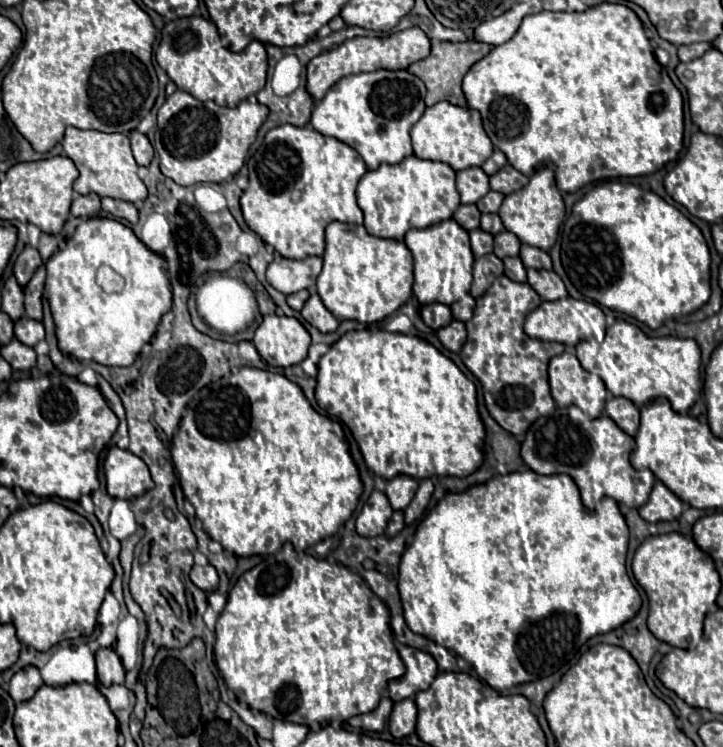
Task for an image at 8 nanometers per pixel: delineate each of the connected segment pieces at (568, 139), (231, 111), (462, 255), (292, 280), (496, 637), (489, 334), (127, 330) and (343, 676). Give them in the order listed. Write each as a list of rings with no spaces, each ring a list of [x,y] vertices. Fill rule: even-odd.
[[[604,2],[596,8],[584,10],[584,12],[538,12],[532,16],[526,16],[514,34],[512,40],[496,46],[490,50],[486,58],[476,62],[468,74],[464,76],[462,90],[466,96],[466,106],[472,110],[478,110],[482,116],[484,130],[488,138],[492,140],[494,148],[502,150],[508,158],[508,164],[516,168],[518,172],[524,172],[530,176],[534,170],[540,170],[544,166],[550,166],[556,176],[556,186],[562,192],[576,192],[582,186],[598,180],[610,180],[610,178],[634,178],[634,176],[646,176],[660,170],[666,162],[674,160],[678,152],[682,150],[682,132],[684,132],[684,100],[678,88],[668,78],[666,70],[658,64],[654,58],[654,50],[644,36],[642,22],[638,16],[624,4],[610,4]]]
[[[176,90],[158,110],[158,130],[162,138],[154,142],[160,156],[160,170],[180,186],[202,182],[228,182],[244,166],[248,148],[256,140],[258,128],[268,118],[268,108],[260,102],[240,102],[236,108],[224,108],[214,102],[200,102],[188,92]]]
[[[444,220],[436,226],[422,230],[410,230],[404,244],[414,256],[414,296],[420,304],[454,304],[460,296],[468,294],[472,284],[472,264],[474,254],[470,250],[468,232],[454,220]]]
[[[316,256],[304,260],[276,258],[266,272],[268,282],[282,294],[294,294],[304,288],[314,288],[322,270],[322,260]]]
[[[532,470],[512,472],[500,478],[490,480],[482,486],[472,486],[462,494],[446,494],[434,510],[426,514],[426,518],[418,524],[414,542],[406,548],[400,560],[400,574],[398,574],[398,590],[404,606],[404,618],[412,632],[456,652],[464,660],[468,660],[478,676],[492,686],[494,690],[506,690],[524,682],[534,682],[558,672],[564,664],[568,664],[578,648],[596,634],[606,634],[620,624],[628,622],[640,610],[640,594],[630,582],[626,574],[626,548],[628,548],[628,526],[618,510],[618,504],[612,498],[600,500],[594,512],[590,512],[582,500],[578,486],[568,474],[554,474],[554,476],[540,476]]]
[[[498,276],[488,292],[476,300],[476,312],[466,322],[468,340],[460,350],[464,366],[480,380],[484,402],[492,418],[510,434],[522,436],[534,420],[548,416],[556,410],[548,386],[548,362],[564,352],[564,344],[542,342],[524,334],[524,318],[528,312],[540,306],[538,294],[528,284],[512,282],[506,276]],[[518,310],[520,310],[520,350],[518,350]]]
[[[86,218],[78,224],[74,236],[68,240],[62,252],[56,252],[46,262],[46,298],[52,310],[58,348],[80,362],[98,362],[104,366],[132,366],[136,356],[140,354],[142,346],[150,342],[154,336],[160,320],[164,314],[172,310],[172,292],[170,282],[164,274],[164,258],[150,252],[134,232],[112,218]],[[108,264],[120,276],[124,276],[124,290],[120,294],[106,294],[96,284],[96,270],[98,266]]]
[[[284,544],[284,548],[280,548],[274,556],[264,558],[256,568],[244,572],[238,578],[238,582],[234,584],[234,588],[228,594],[228,602],[226,602],[220,618],[216,622],[216,630],[218,630],[218,642],[214,644],[214,656],[216,656],[216,666],[220,670],[226,686],[230,690],[234,690],[236,698],[242,700],[244,704],[248,704],[250,708],[260,710],[262,714],[272,716],[276,720],[284,720],[284,722],[292,722],[292,724],[310,724],[312,720],[322,724],[322,722],[332,722],[332,720],[348,720],[352,716],[372,712],[372,708],[376,708],[384,690],[388,688],[388,682],[394,678],[400,678],[404,674],[404,664],[394,646],[394,638],[392,638],[392,630],[390,630],[390,612],[388,612],[386,602],[380,600],[370,590],[370,586],[366,584],[366,580],[360,574],[348,570],[342,564],[330,564],[326,560],[308,556],[304,552],[296,552],[292,544]]]

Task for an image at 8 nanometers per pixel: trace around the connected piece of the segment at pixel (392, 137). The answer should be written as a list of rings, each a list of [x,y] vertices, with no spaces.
[[[376,70],[368,74],[354,74],[336,82],[328,94],[312,108],[310,124],[324,136],[338,138],[354,148],[366,162],[368,170],[380,164],[398,164],[412,156],[410,130],[424,114],[424,82],[408,70]]]

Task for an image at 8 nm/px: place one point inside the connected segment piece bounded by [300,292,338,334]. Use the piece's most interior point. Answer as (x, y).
(314, 312)

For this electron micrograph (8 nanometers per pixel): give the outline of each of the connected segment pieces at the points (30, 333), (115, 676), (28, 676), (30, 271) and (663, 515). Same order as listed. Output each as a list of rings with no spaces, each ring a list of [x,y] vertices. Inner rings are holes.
[[[20,318],[18,322],[14,322],[14,336],[22,344],[28,344],[30,348],[34,348],[40,340],[44,340],[44,326],[36,320]]]
[[[100,648],[96,652],[96,674],[104,686],[124,684],[124,668],[112,648]]]
[[[26,666],[24,670],[16,672],[10,680],[10,688],[8,688],[8,694],[14,698],[14,702],[24,702],[24,700],[30,700],[36,690],[42,686],[42,678],[40,678],[40,672],[38,668],[34,666]]]
[[[26,246],[24,252],[18,256],[18,260],[14,264],[16,282],[24,288],[28,284],[28,280],[34,276],[36,268],[40,268],[40,266],[42,266],[42,258],[40,258],[38,250],[32,248],[32,246]]]
[[[656,482],[648,502],[638,512],[644,520],[648,520],[652,524],[664,522],[664,520],[674,520],[682,514],[682,500],[676,494],[672,494],[662,482]]]

